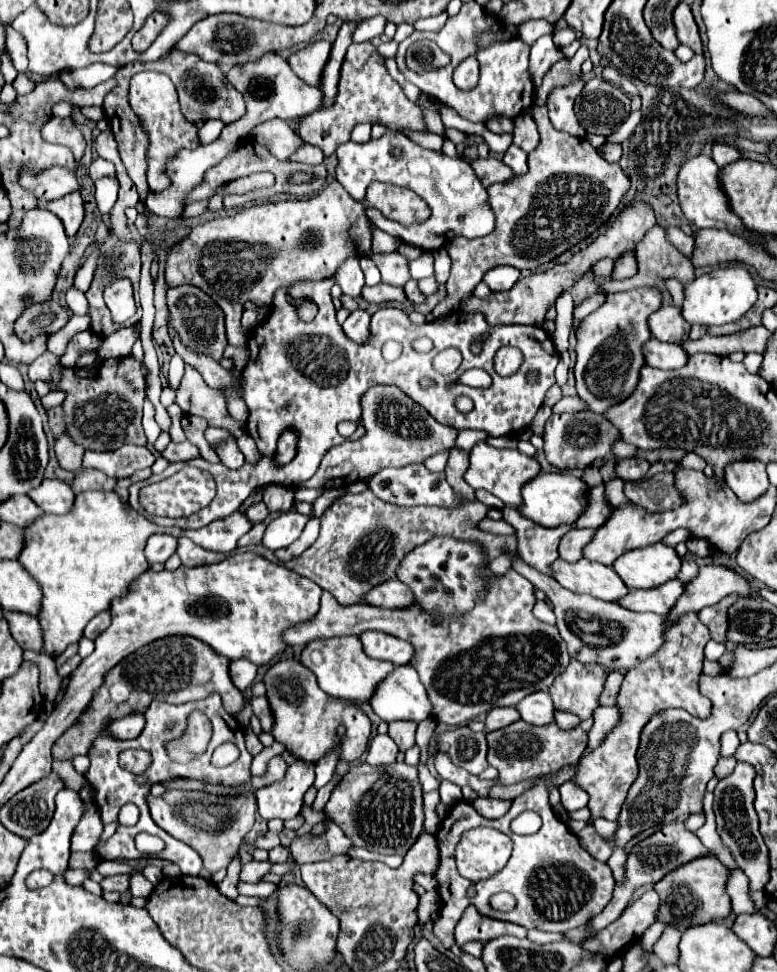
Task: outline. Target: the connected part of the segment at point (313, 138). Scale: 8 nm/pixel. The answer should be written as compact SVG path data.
M371 42L351 43L347 49L347 57L341 67L341 79L337 85L337 99L333 105L325 105L323 109L307 115L301 121L301 137L305 143L311 143L323 151L325 157L333 155L335 149L349 141L351 131L359 123L379 123L393 131L413 129L425 131L423 115L417 103L411 103L401 87L385 69L385 57L379 55L377 47Z

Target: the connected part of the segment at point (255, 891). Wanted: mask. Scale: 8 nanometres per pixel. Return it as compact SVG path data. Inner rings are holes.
M259 882L259 883L239 883L239 891L243 895L251 895L251 897L257 897L257 899L267 899L276 892L278 884L271 882Z

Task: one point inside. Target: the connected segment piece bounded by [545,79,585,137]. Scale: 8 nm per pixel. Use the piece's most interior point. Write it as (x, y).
(560, 102)

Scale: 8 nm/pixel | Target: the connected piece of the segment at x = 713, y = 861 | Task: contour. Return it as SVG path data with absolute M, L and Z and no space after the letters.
M713 855L699 857L681 865L679 869L667 873L659 883L655 883L655 891L661 897L661 913L657 921L665 921L679 929L687 929L691 925L701 925L709 921L723 919L731 913L731 901L725 891L727 883L727 867Z

